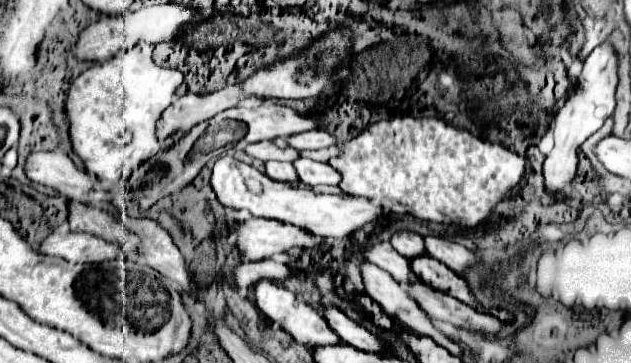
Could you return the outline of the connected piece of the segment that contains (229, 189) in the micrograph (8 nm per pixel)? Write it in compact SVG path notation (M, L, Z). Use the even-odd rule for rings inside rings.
M229 155L215 161L211 187L223 207L233 207L237 211L247 209L253 217L291 223L299 229L305 229L307 233L315 233L317 237L345 239L347 235L361 229L365 223L377 221L377 217L383 215L383 209L379 209L379 205L375 205L373 201L367 201L363 197L351 197L339 187L309 187L301 181L273 181L265 173L259 173L251 165L245 165Z

